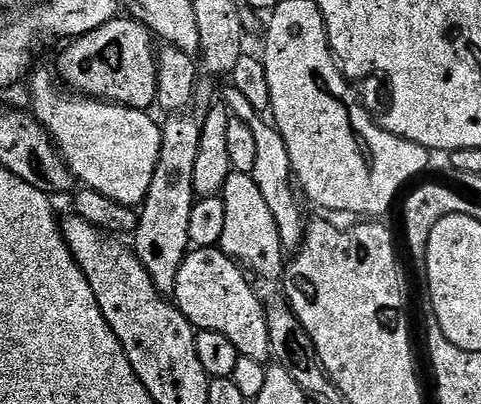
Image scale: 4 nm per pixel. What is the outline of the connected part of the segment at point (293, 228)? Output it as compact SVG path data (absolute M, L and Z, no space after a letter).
M231 89L229 93L230 95L224 99L226 109L230 111L233 117L244 120L244 124L248 124L248 128L252 128L252 132L256 136L256 168L252 175L254 186L258 189L263 204L270 209L267 210L268 216L274 222L274 229L278 231L278 242L280 246L283 246L281 249L297 252L302 247L302 237L306 235L306 226L304 221L302 222L302 206L298 203L300 194L296 189L292 160L288 156L288 144L284 144L284 136L280 136L278 127L271 124L267 119L266 123L262 119L265 118L263 111L252 108L247 97L242 96L235 89Z

